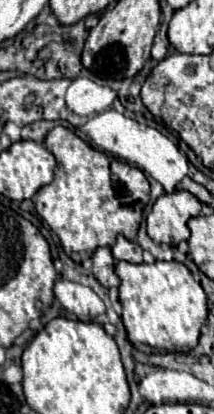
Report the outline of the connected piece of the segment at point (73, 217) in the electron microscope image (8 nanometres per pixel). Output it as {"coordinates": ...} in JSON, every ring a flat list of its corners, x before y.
{"coordinates":[[56,125,46,135,44,145,58,161,58,175,34,195,34,205,38,215,60,237,64,253,72,261,90,269,94,249,112,247,118,233,128,241,136,241,142,209,150,195,146,175,138,167,92,149,62,125]]}

